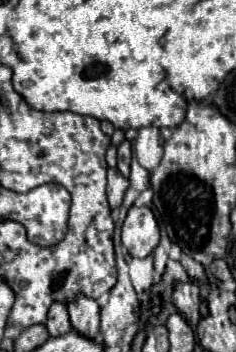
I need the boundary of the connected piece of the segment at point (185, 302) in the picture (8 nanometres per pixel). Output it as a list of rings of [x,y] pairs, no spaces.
[[[193,281],[187,283],[175,283],[171,301],[173,305],[181,311],[181,315],[185,315],[185,319],[189,321],[191,327],[195,327],[201,319],[199,315],[199,287]]]

